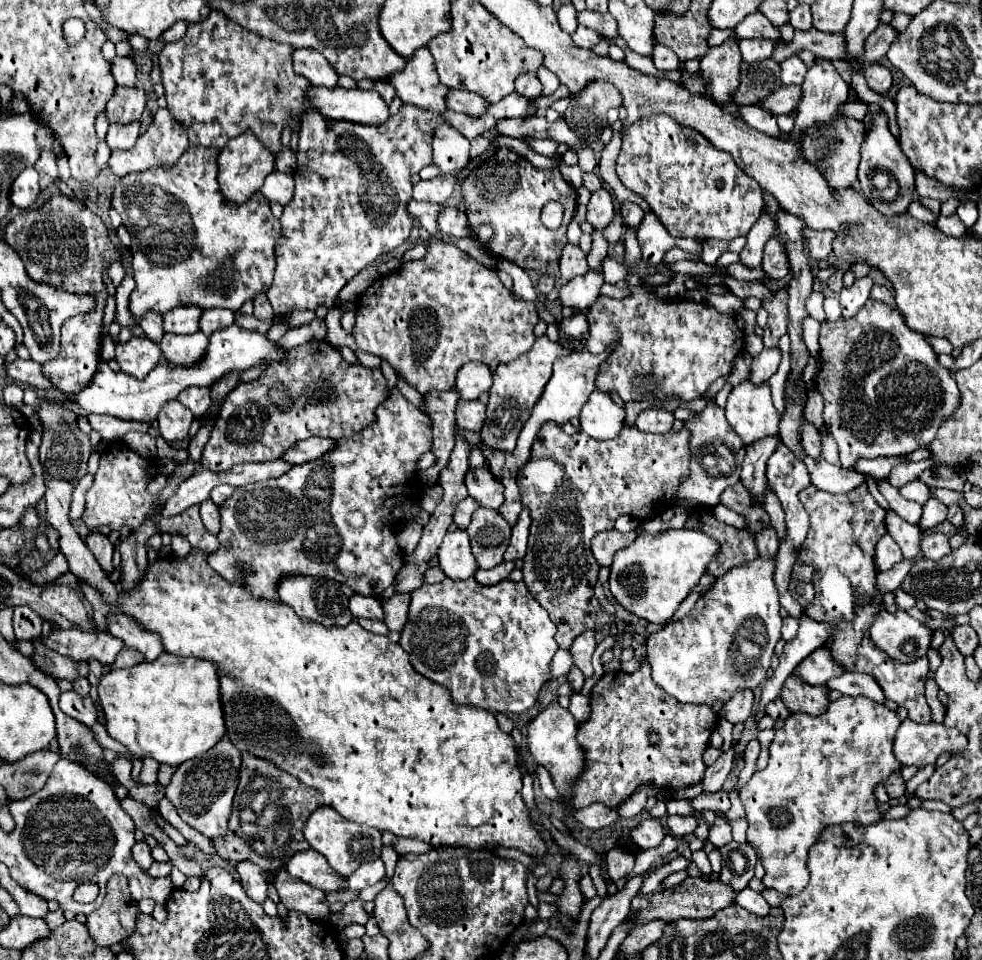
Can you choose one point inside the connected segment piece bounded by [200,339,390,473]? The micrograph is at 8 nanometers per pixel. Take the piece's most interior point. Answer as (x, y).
(315, 392)

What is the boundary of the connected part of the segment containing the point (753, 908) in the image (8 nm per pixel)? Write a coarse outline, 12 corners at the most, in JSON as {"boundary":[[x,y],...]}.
{"boundary":[[744,889],[734,899],[746,911],[766,917],[770,905],[758,891]]}

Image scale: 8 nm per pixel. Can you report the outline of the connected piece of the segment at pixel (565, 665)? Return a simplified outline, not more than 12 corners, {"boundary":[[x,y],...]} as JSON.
{"boundary":[[558,649],[552,659],[550,679],[566,675],[572,665],[570,651]]}

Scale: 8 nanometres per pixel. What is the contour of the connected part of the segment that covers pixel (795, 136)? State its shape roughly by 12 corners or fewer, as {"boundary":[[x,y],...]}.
{"boundary":[[830,61],[808,69],[790,141],[840,117],[848,83]]}

